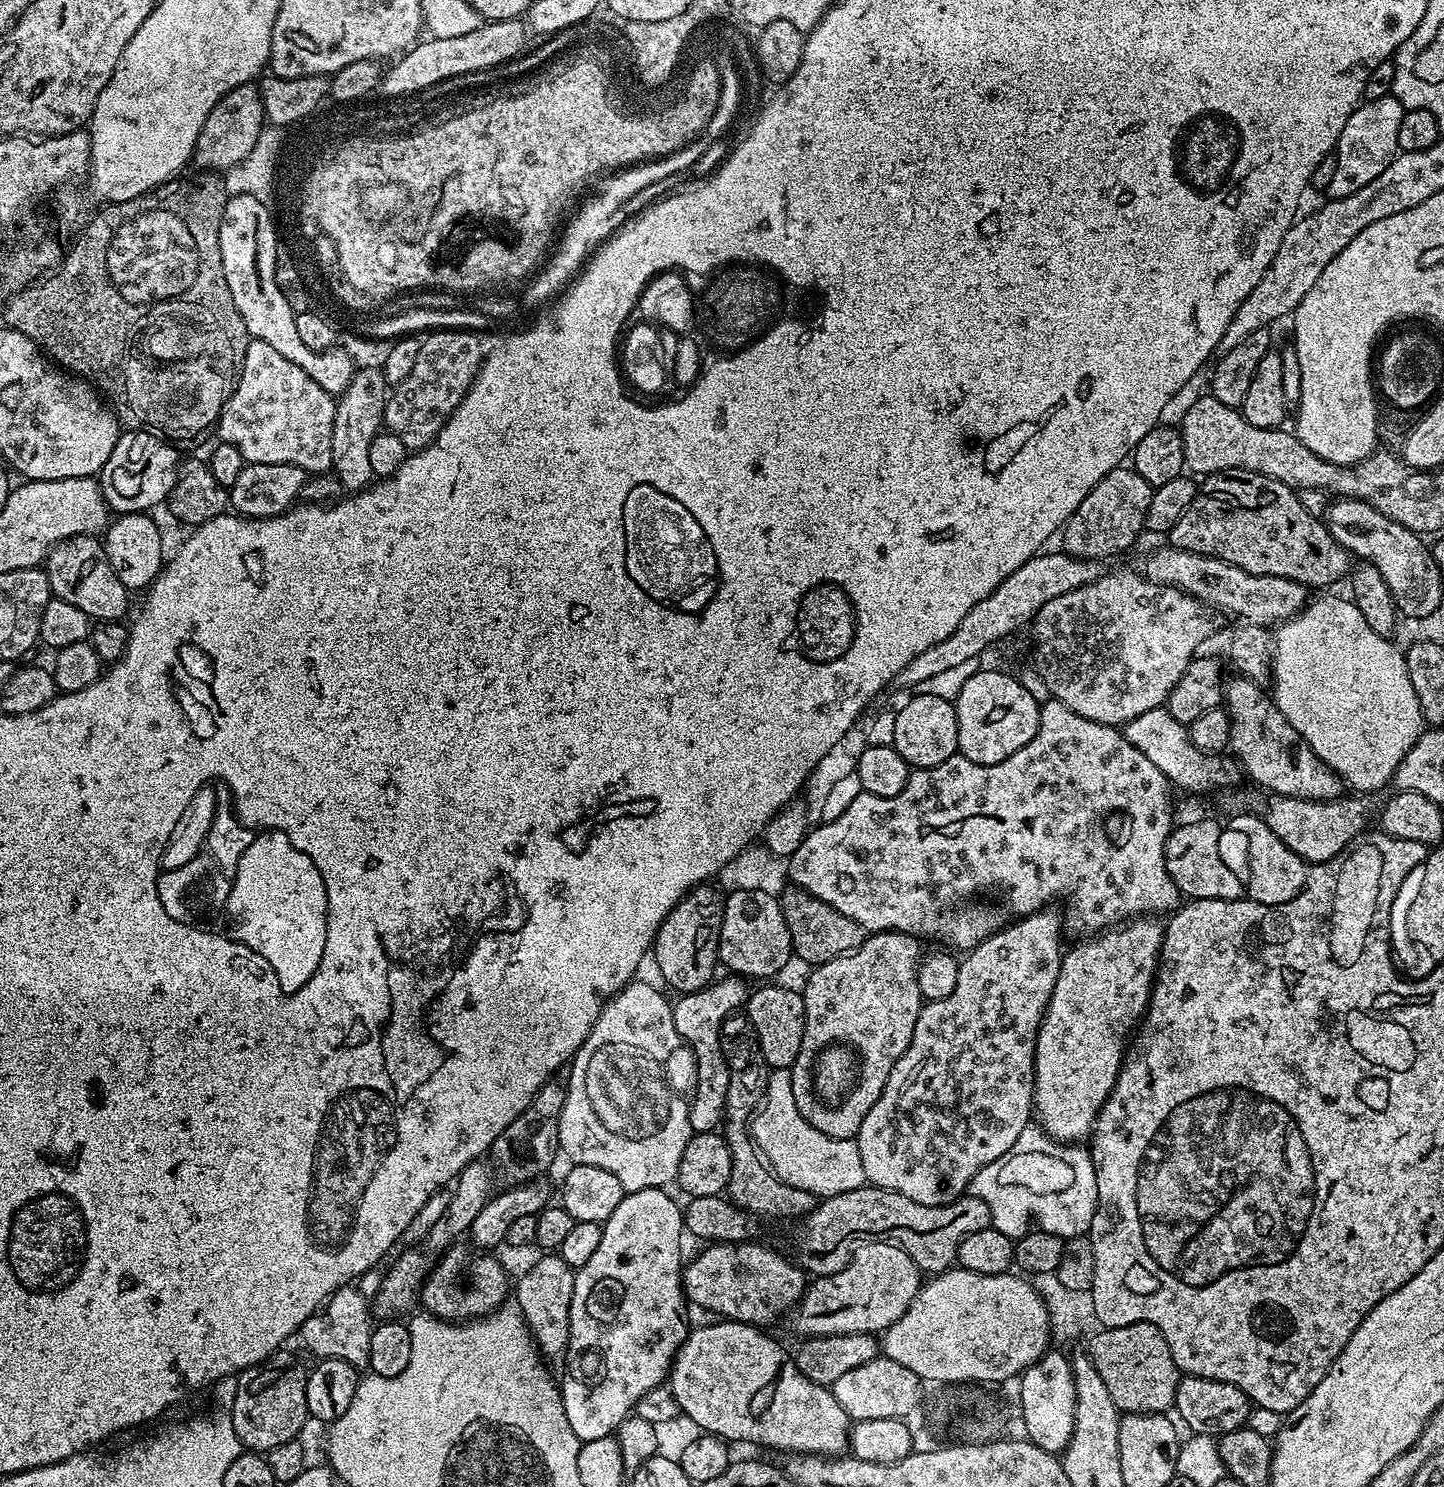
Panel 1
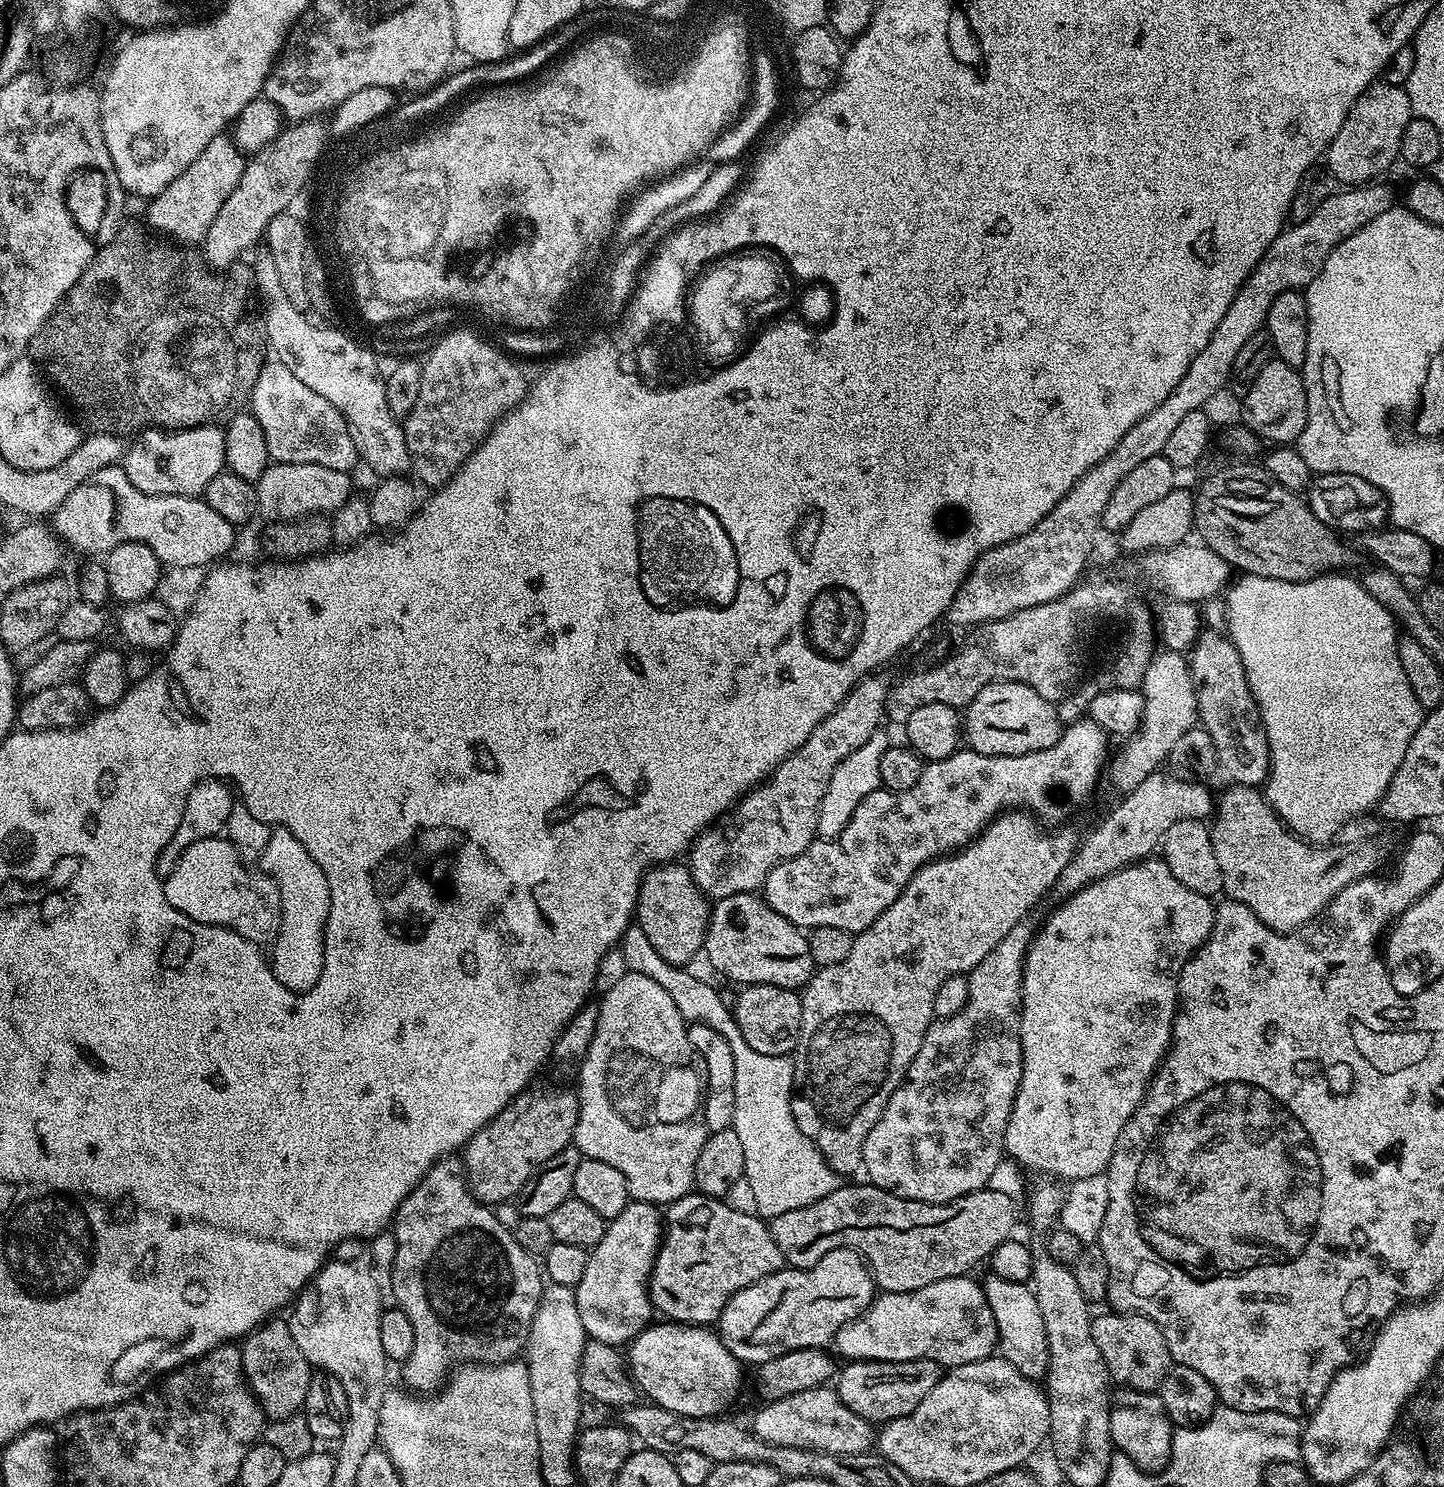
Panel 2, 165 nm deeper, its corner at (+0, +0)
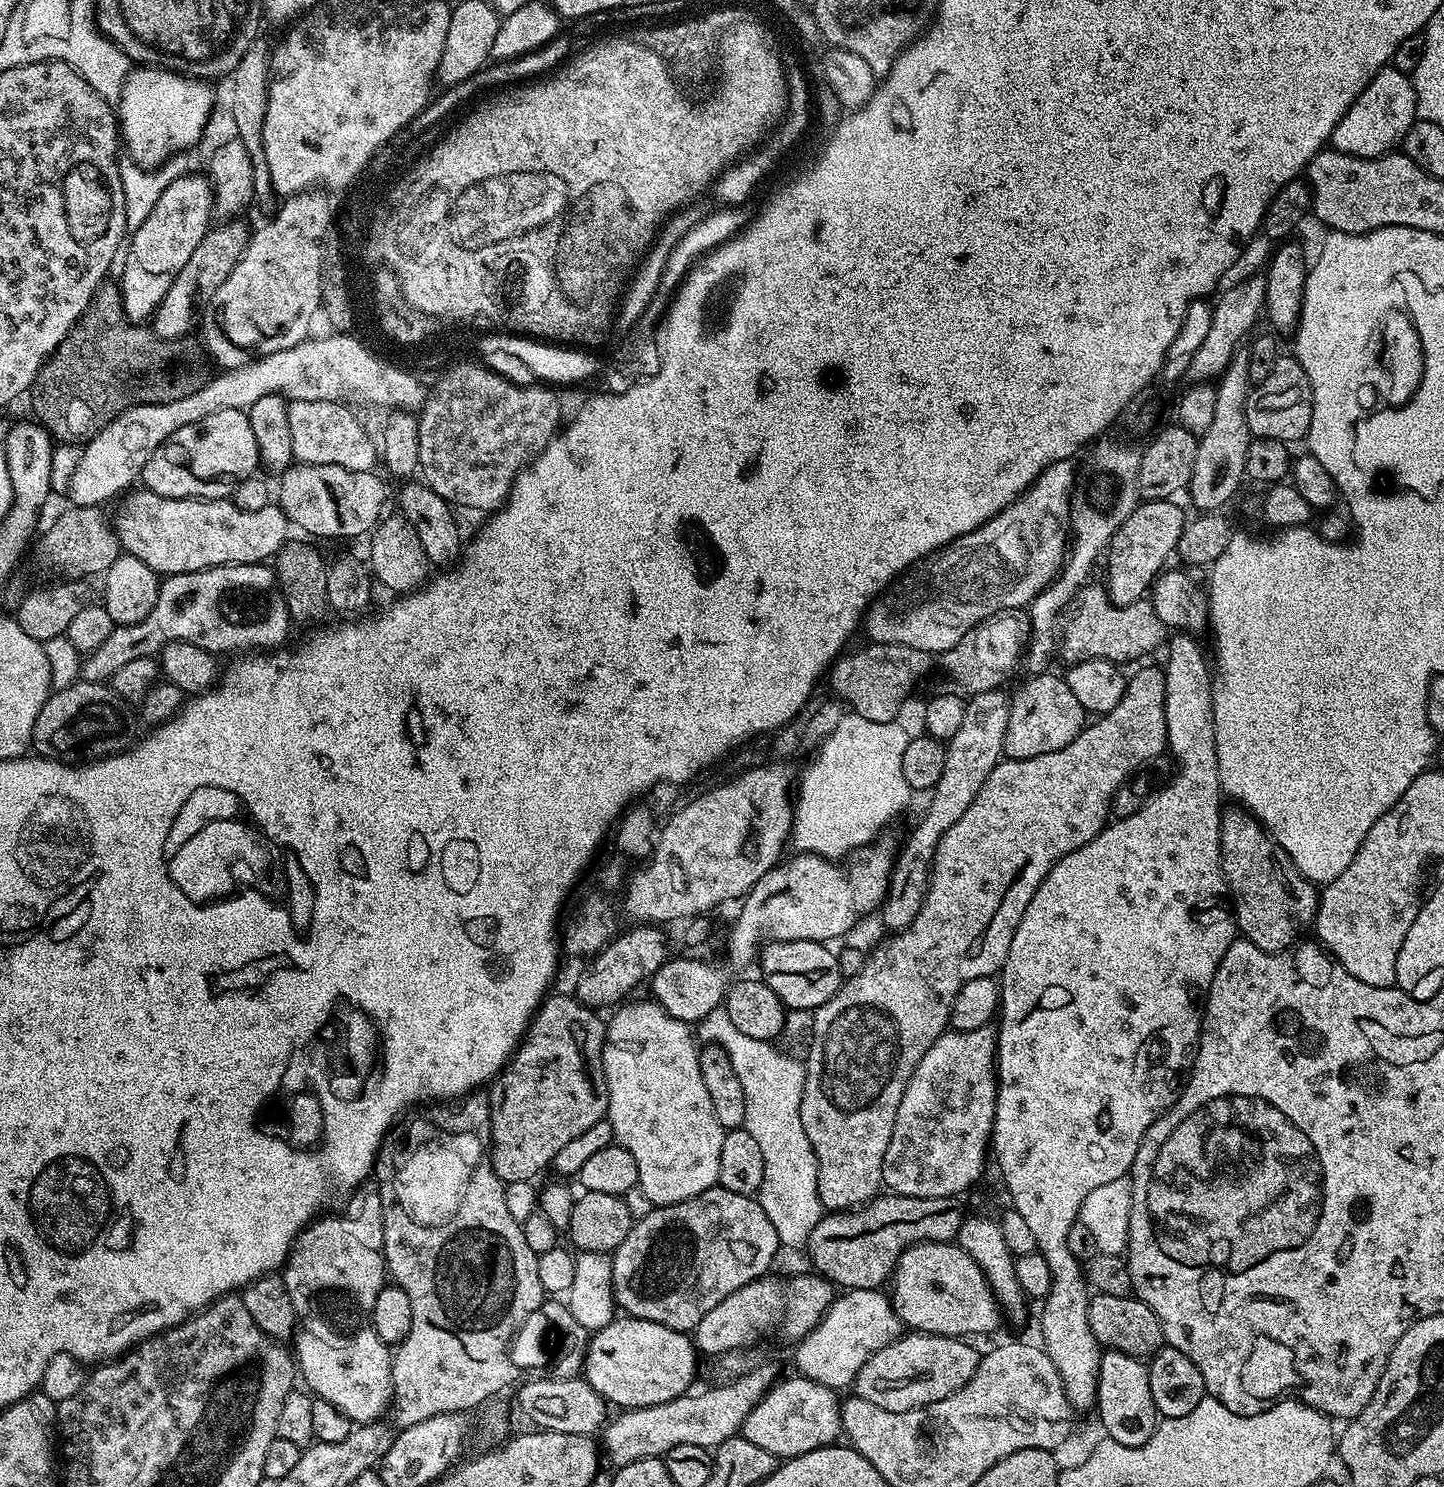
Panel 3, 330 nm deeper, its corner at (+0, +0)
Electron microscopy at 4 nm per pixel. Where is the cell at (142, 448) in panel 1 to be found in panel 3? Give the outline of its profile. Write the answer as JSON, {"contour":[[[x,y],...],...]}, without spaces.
{"contour":[[[218,410],[202,422],[182,426],[154,454],[140,471],[140,480],[147,491],[175,500],[222,500],[246,478],[257,475],[260,468],[258,442],[250,430],[248,413],[244,410]]]}

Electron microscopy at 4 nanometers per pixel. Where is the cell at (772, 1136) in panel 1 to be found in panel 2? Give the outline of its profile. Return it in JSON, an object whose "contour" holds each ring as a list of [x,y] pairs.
{"contour":[[[630,926],[620,937],[618,952],[624,955],[624,968],[629,972],[646,974],[646,978],[654,978],[666,994],[674,1001],[674,1006],[678,1006],[678,1014],[688,1024],[705,1024],[710,1026],[710,1030],[718,1030],[726,1042],[730,1042],[730,1054],[734,1054],[734,1118],[732,1119],[733,1130],[742,1141],[742,1158],[744,1159],[744,1180],[748,1184],[748,1192],[752,1195],[751,1207],[755,1209],[761,1217],[771,1218],[778,1214],[786,1214],[788,1210],[802,1210],[802,1206],[810,1206],[818,1202],[818,1198],[826,1198],[838,1187],[838,1173],[834,1171],[824,1160],[823,1154],[798,1130],[794,1122],[792,1113],[792,1098],[794,1095],[794,1085],[792,1075],[796,1069],[793,1057],[771,1056],[770,1054],[758,1054],[742,1038],[742,1030],[738,1030],[736,1018],[731,1007],[724,1005],[724,1000],[703,980],[700,976],[695,976],[692,972],[687,972],[687,967],[679,964],[672,964],[666,958],[662,958],[654,947],[650,946],[649,939],[646,938],[645,931],[637,926]]]}

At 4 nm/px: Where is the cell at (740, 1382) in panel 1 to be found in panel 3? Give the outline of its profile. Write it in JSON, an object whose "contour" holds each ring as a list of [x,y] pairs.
{"contour":[[[624,1314],[591,1333],[582,1372],[609,1405],[617,1404],[620,1410],[645,1408],[670,1402],[693,1387],[696,1356],[698,1349],[689,1333]]]}

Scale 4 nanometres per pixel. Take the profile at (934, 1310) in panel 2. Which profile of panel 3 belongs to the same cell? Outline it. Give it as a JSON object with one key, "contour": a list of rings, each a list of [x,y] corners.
{"contour":[[[854,1288],[837,1295],[824,1317],[795,1345],[796,1369],[807,1380],[833,1390],[841,1390],[855,1381],[858,1370],[882,1346],[890,1346],[902,1335],[900,1319],[892,1309],[891,1299],[883,1291]]]}

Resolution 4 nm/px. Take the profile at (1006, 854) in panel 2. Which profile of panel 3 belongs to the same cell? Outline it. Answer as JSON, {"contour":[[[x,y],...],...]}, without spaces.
{"contour":[[[1140,668],[1136,673],[1127,677],[1128,685],[1122,694],[1122,702],[1114,706],[1114,710],[1103,713],[1099,718],[1089,723],[1062,750],[1054,750],[1050,754],[1038,754],[1038,758],[1022,758],[1021,760],[1001,759],[1000,763],[990,770],[990,778],[982,782],[982,790],[978,790],[978,798],[970,802],[970,810],[942,834],[942,842],[938,842],[938,850],[934,854],[932,873],[928,879],[928,893],[922,902],[922,910],[901,932],[889,935],[885,944],[877,946],[873,952],[867,953],[862,970],[856,976],[847,977],[841,983],[840,988],[822,1007],[815,1009],[810,1020],[810,1033],[812,1032],[812,1045],[808,1048],[808,1060],[806,1059],[806,1071],[804,1074],[804,1093],[800,1103],[800,1117],[802,1118],[802,1130],[806,1130],[806,1138],[810,1138],[810,1146],[816,1155],[818,1165],[818,1194],[820,1195],[820,1207],[828,1212],[851,1212],[854,1208],[862,1208],[869,1200],[875,1200],[881,1191],[884,1179],[882,1178],[882,1162],[886,1158],[886,1146],[890,1146],[890,1138],[894,1130],[894,1118],[898,1118],[898,1106],[902,1102],[902,1094],[918,1066],[922,1062],[922,1054],[934,1046],[934,1042],[940,1037],[950,1024],[950,1010],[958,990],[966,986],[966,982],[974,982],[974,978],[983,976],[995,977],[1003,969],[1006,962],[1006,954],[1010,954],[1010,942],[1018,930],[1018,922],[1022,922],[1022,914],[1026,914],[1026,906],[1030,906],[1030,898],[1042,886],[1046,874],[1054,870],[1054,866],[1066,854],[1086,846],[1109,823],[1112,811],[1112,799],[1126,781],[1148,766],[1152,759],[1161,751],[1165,751],[1168,743],[1166,734],[1166,682],[1163,671],[1156,668]]]}

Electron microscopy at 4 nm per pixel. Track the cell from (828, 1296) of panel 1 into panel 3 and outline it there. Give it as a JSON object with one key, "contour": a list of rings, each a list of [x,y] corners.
{"contour":[[[765,1274],[759,1280],[752,1280],[746,1286],[734,1290],[734,1294],[722,1298],[722,1302],[718,1302],[718,1306],[714,1306],[714,1310],[710,1310],[710,1314],[706,1314],[706,1318],[702,1318],[702,1322],[698,1322],[698,1326],[694,1330],[694,1343],[703,1355],[705,1352],[709,1358],[715,1358],[723,1356],[725,1352],[751,1349],[751,1344],[758,1343],[775,1326],[776,1320],[780,1320],[781,1334],[786,1339],[792,1340],[791,1342],[803,1340],[806,1334],[810,1334],[810,1330],[814,1330],[816,1323],[824,1317],[824,1313],[832,1304],[833,1285],[819,1274],[792,1276],[789,1280],[779,1280],[778,1277],[772,1275]]]}

